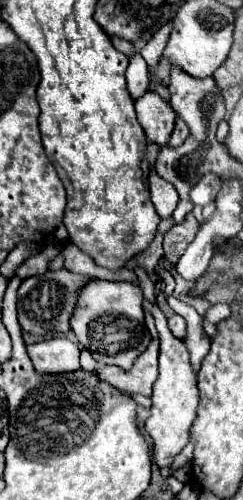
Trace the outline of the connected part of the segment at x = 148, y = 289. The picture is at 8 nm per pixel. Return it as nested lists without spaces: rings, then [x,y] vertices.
[[[136,267],[134,269],[136,276],[138,276],[138,285],[141,286],[144,297],[150,302],[156,304],[156,296],[154,293],[154,284],[149,279],[146,271],[141,267]]]

